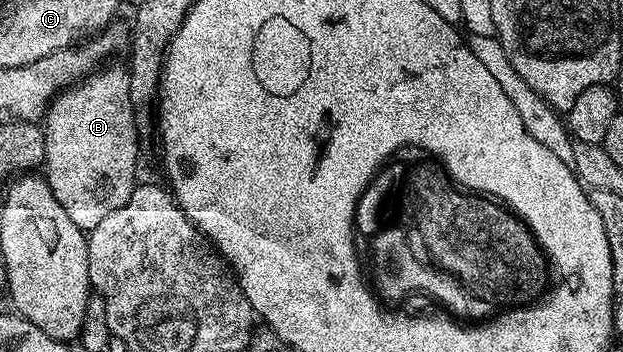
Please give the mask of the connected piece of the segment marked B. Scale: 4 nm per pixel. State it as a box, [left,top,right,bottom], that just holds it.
[43,67,141,233]

